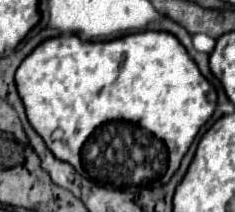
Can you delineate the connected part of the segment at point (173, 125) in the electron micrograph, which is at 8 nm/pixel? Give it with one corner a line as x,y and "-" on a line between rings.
164,31
130,33
102,43
82,41
78,35
48,39
22,61
16,83
26,115
50,151
98,187
120,191
166,185
218,103
216,89
202,77
182,43

